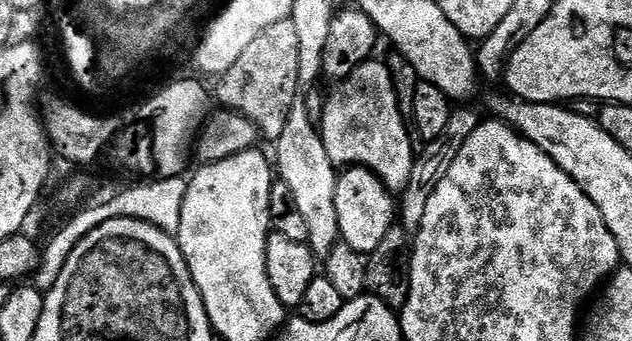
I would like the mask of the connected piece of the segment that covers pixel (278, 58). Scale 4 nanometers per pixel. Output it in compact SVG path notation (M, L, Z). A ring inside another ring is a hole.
M292 18L275 21L275 25L263 29L263 33L259 33L259 37L255 37L255 41L251 41L251 45L243 49L239 61L235 61L235 65L231 65L231 69L220 76L218 83L221 84L217 87L217 95L215 91L216 102L218 99L222 108L247 117L264 138L266 135L270 141L276 141L283 133L283 125L287 125L287 117L299 99L299 36Z

